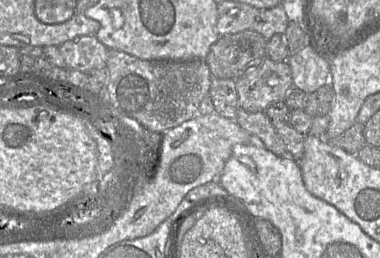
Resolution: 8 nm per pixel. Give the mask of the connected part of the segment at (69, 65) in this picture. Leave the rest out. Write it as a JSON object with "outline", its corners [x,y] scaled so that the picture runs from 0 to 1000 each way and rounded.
{"outline":[[[221,136],[155,178],[176,267],[229,279],[279,252],[284,186],[250,136]]]}

